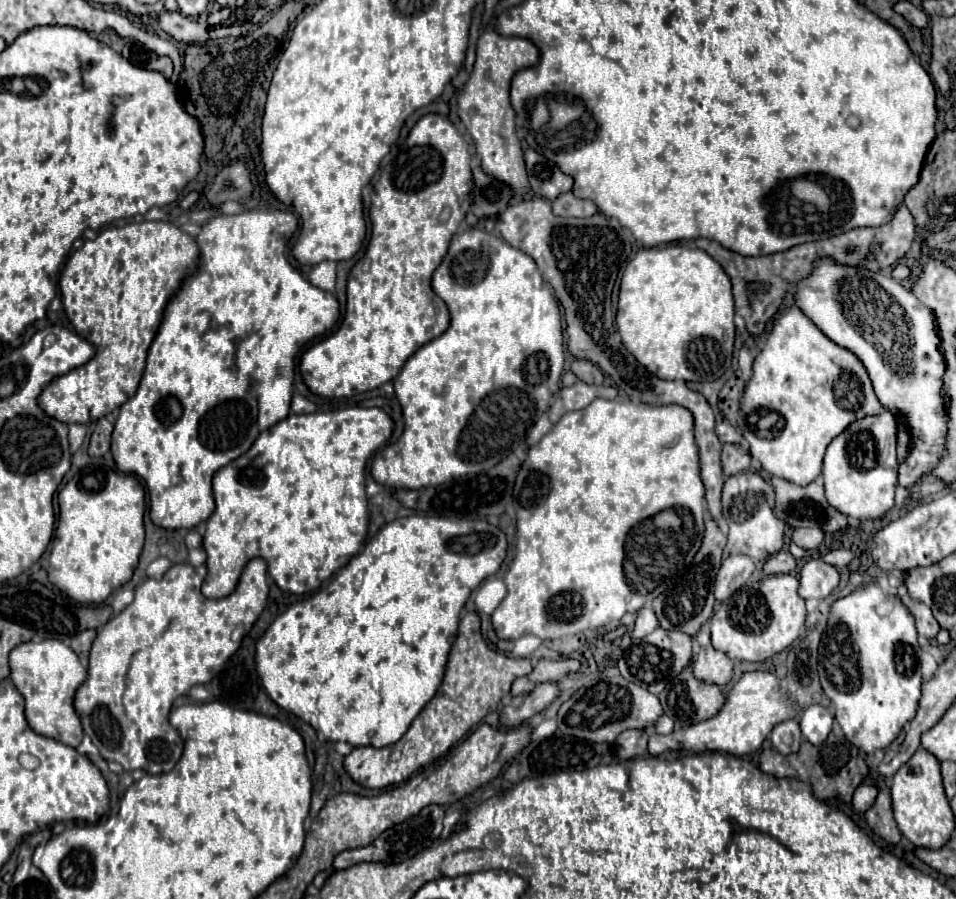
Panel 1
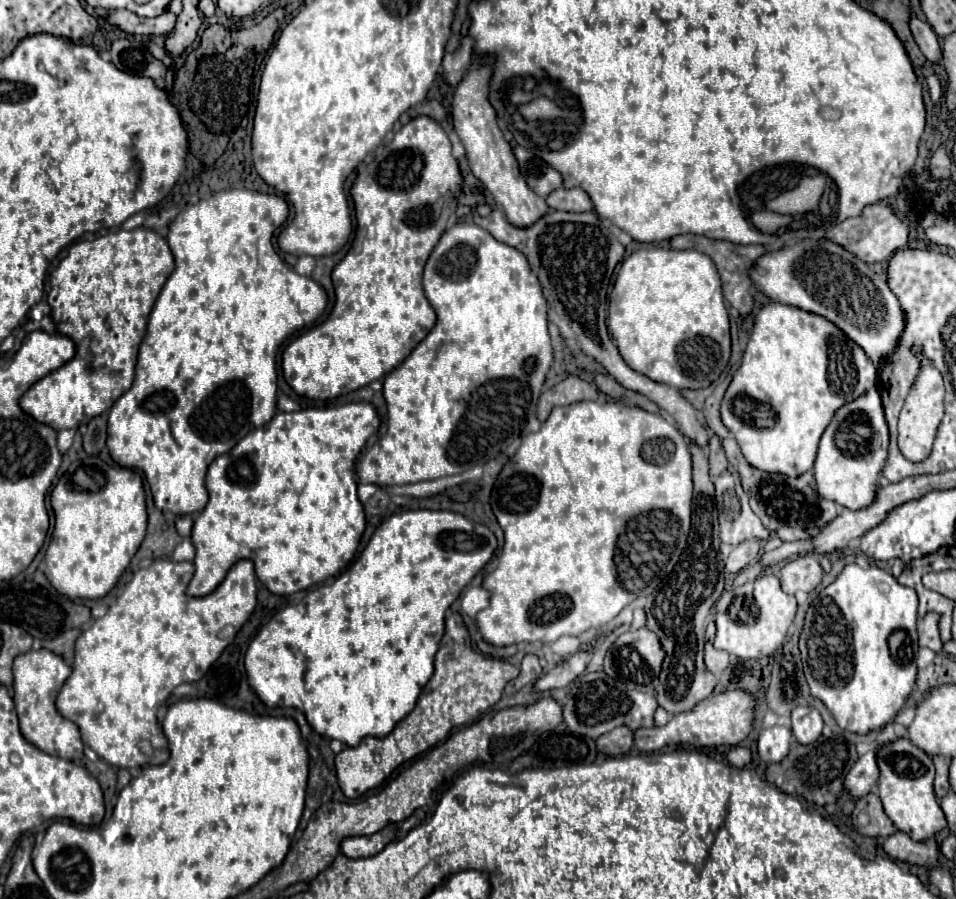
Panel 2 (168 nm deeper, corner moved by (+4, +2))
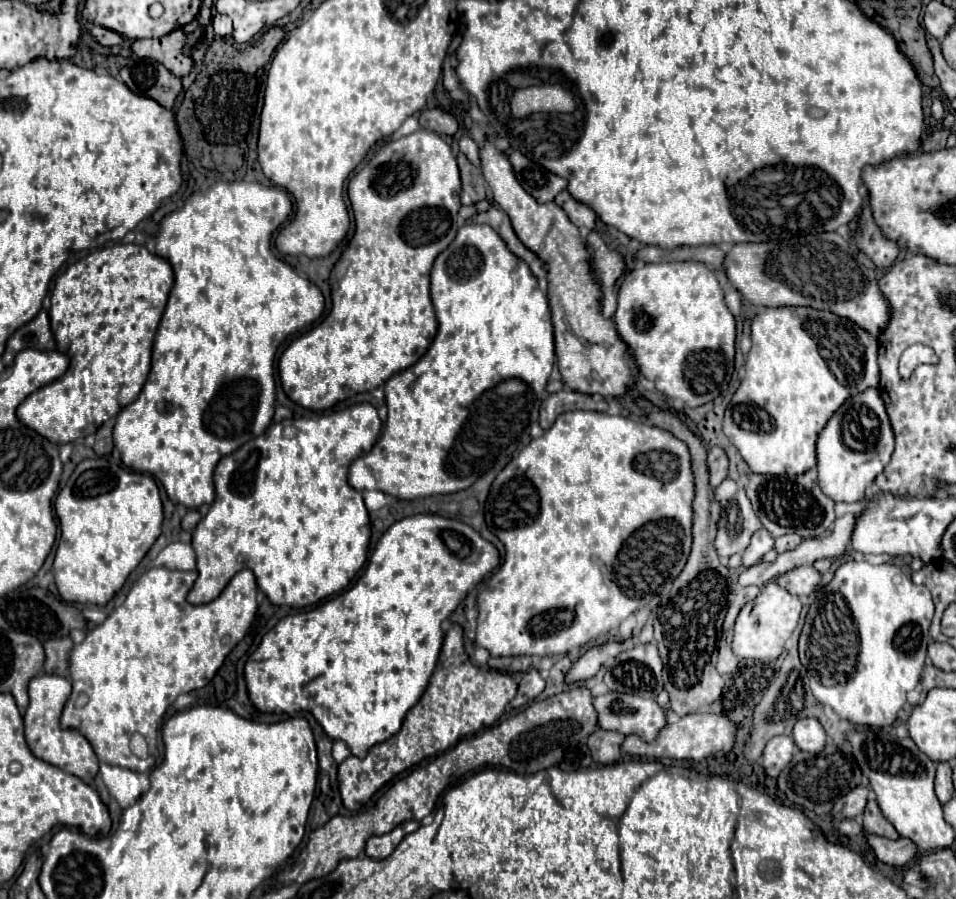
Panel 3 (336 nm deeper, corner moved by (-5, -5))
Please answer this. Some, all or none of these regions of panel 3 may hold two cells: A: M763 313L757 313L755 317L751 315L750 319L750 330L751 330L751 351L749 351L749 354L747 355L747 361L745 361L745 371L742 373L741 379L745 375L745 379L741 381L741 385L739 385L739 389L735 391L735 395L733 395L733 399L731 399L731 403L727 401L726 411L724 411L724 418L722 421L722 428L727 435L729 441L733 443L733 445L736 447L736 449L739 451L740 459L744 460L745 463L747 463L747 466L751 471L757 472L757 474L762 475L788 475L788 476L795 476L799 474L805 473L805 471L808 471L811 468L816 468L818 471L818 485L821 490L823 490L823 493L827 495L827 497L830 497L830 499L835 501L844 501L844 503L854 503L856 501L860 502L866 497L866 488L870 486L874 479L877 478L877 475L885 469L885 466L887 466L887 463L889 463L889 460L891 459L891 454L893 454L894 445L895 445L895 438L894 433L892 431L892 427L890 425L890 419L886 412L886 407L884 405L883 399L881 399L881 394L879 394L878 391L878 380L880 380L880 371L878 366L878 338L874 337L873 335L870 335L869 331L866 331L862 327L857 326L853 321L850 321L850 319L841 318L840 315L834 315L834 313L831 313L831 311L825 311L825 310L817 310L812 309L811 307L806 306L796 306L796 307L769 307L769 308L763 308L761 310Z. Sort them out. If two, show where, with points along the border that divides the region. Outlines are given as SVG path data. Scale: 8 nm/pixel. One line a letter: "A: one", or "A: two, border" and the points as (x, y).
A: two, border (877, 388), (869, 386), (851, 395), (828, 418), (814, 444), (816, 467)

